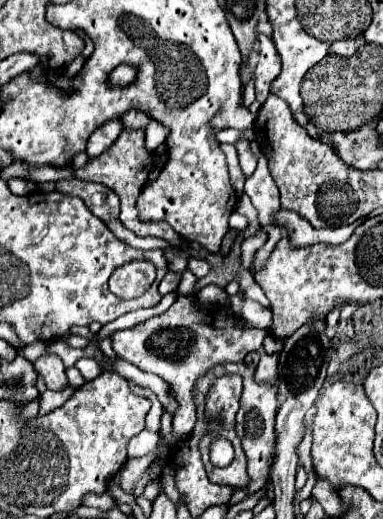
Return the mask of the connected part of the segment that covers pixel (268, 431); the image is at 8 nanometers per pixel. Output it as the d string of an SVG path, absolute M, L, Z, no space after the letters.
M244 362L230 364L230 366L218 366L218 370L210 370L216 376L226 374L240 374L244 378L244 390L240 398L240 407L236 414L236 434L242 440L246 458L248 458L248 470L250 470L250 486L248 490L260 490L266 484L268 472L270 472L270 454L274 454L274 414L278 410L276 402L276 390L268 384L256 384L254 382L254 368L244 366Z

